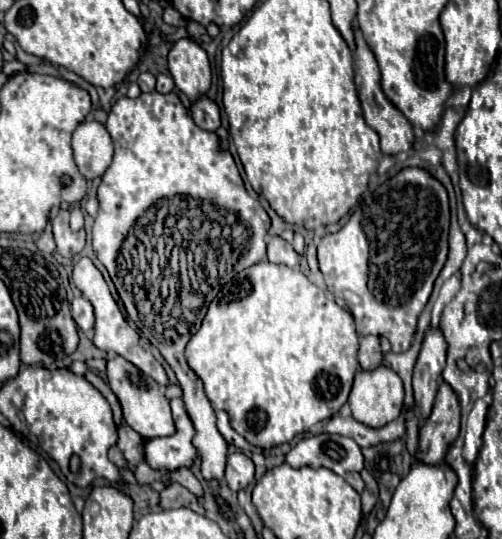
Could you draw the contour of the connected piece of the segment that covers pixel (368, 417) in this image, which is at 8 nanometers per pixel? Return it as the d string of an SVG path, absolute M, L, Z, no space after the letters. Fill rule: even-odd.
M378 366L374 370L358 370L356 372L354 388L350 392L348 404L352 408L352 416L358 422L364 422L366 426L372 426L372 428L380 428L380 426L384 426L384 424L388 424L400 416L402 402L404 402L402 380L392 368Z

